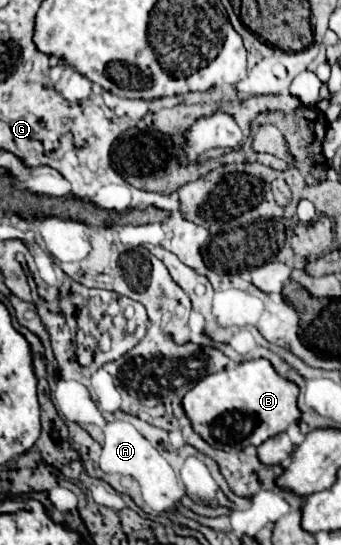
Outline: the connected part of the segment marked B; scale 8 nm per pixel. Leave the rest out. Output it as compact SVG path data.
M259 358L240 364L229 360L227 367L197 382L181 402L193 430L209 446L225 452L243 450L249 444L259 446L299 420L299 388L281 378L267 360Z

